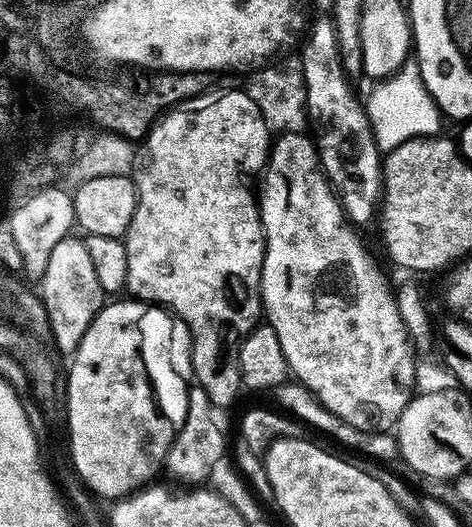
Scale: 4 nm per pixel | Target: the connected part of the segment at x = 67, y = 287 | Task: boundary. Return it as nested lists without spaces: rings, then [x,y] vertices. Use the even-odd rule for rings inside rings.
[[[71,235],[56,243],[40,282],[40,298],[58,352],[73,355],[80,347],[80,339],[84,339],[84,331],[92,327],[92,319],[96,319],[108,301],[108,295],[100,287],[100,279],[96,279],[92,258],[88,256],[88,247],[81,236],[78,238],[77,235]]]

